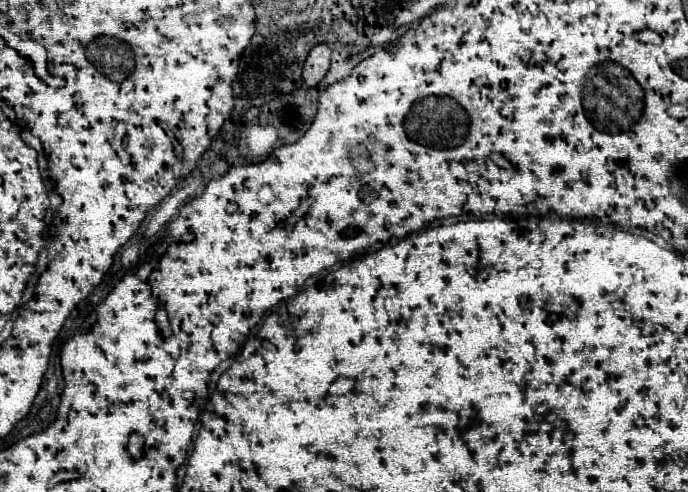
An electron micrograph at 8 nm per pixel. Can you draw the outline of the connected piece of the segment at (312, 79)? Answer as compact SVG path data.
M317 44L305 64L303 64L303 80L307 86L315 86L317 82L321 82L329 70L329 64L331 64L331 50L327 44Z

